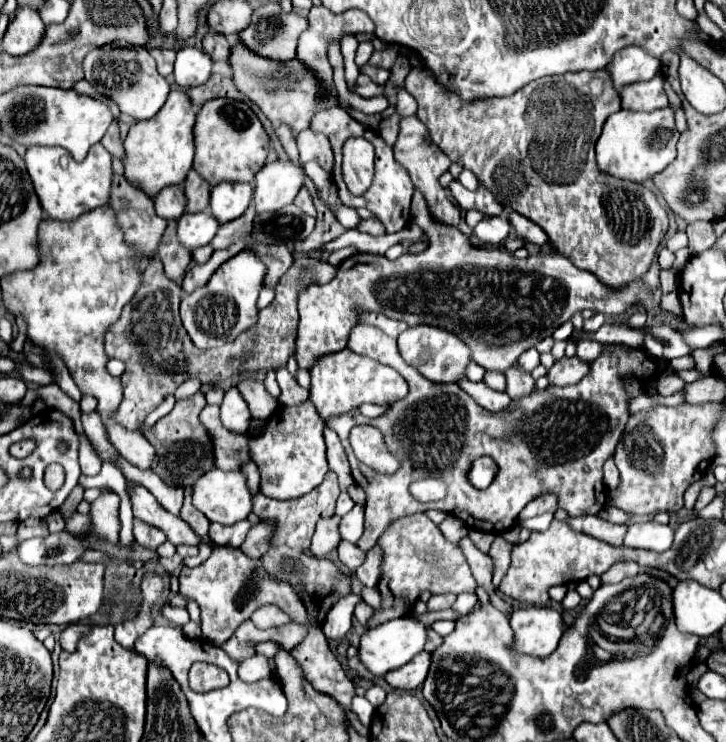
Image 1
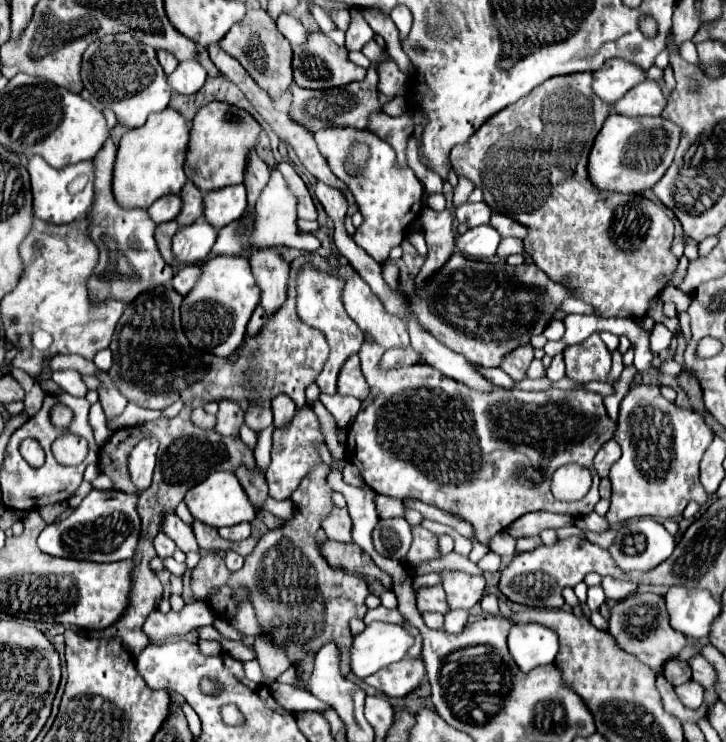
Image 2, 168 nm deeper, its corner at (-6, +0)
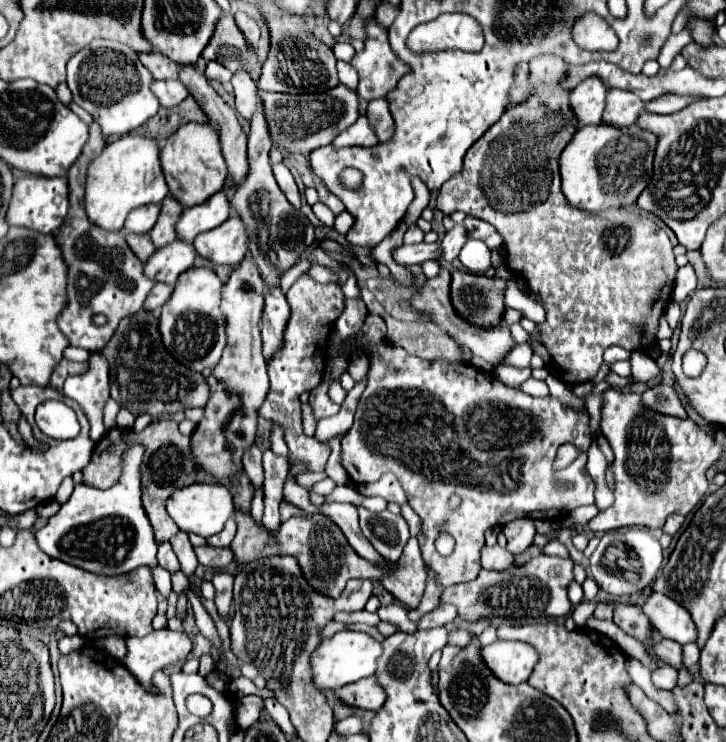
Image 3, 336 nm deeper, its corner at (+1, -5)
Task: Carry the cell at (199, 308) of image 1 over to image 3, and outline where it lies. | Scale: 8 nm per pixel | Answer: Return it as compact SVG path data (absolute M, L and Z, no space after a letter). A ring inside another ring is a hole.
M193 267L179 275L171 299L163 305L159 317L159 331L167 351L193 371L215 367L225 349L225 315L221 313L221 287L223 281L213 269Z

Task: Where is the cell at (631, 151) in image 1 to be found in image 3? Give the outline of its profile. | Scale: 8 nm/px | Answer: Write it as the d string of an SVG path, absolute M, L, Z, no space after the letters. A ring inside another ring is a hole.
M585 125L561 153L561 189L567 201L585 211L623 207L637 201L653 175L657 135L639 125Z

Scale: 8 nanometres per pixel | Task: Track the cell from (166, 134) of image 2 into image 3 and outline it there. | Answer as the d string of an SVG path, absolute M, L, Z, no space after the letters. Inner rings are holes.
M139 133L125 135L103 149L103 153L89 165L85 189L85 209L95 225L101 225L107 231L123 229L123 223L133 209L161 203L169 195L159 155L161 145Z

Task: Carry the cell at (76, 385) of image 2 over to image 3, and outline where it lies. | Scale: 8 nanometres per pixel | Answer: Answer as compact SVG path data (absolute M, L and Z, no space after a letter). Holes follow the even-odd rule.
M95 353L95 365L91 365L91 369L85 375L65 379L63 395L75 399L81 405L81 409L85 409L85 413L93 417L89 419L89 437L93 441L99 441L105 435L101 409L103 403L109 399L109 369L105 359L99 353Z

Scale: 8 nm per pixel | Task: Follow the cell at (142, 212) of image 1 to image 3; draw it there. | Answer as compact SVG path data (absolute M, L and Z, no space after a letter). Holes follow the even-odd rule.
M97 123L89 125L89 141L81 153L81 157L73 163L73 167L67 173L69 181L69 217L65 217L65 223L57 231L55 239L63 251L65 263L69 265L69 281L67 281L67 307L59 315L57 323L59 329L67 335L69 343L73 347L87 349L91 353L99 353L113 331L117 329L117 323L127 317L137 313L145 297L151 293L153 285L157 281L151 281L151 277L145 277L143 273L143 261L137 261L137 255L129 245L125 245L125 233L123 231L105 231L99 225L93 225L85 213L83 205L83 193L85 193L85 177L87 177L87 167L89 163L105 149L105 137L101 133L101 127ZM103 313L107 317L107 325L95 327L91 317Z

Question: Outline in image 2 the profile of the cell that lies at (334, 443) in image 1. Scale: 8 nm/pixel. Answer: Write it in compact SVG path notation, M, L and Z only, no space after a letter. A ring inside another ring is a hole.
M350 356L348 362L340 370L340 380L338 380L338 392L340 394L352 394L358 400L368 398L368 382L360 370L360 360L358 356Z

